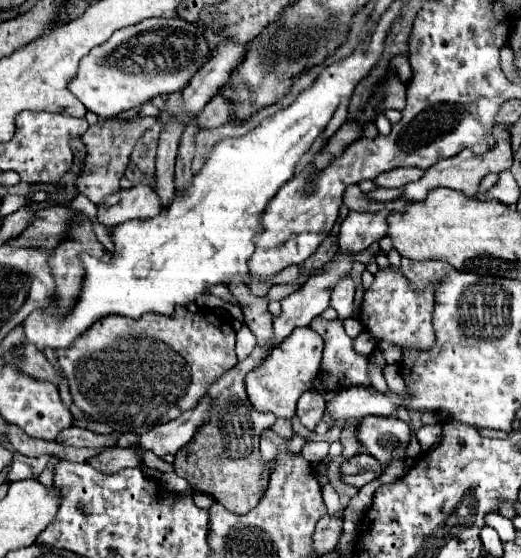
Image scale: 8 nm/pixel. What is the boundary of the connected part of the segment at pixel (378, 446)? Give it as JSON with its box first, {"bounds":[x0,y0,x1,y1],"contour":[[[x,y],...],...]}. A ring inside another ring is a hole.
{"bounds":[358,417,410,465],"contour":[[[366,417],[358,425],[358,441],[374,455],[382,465],[406,457],[410,443],[410,427],[396,417]]]}

